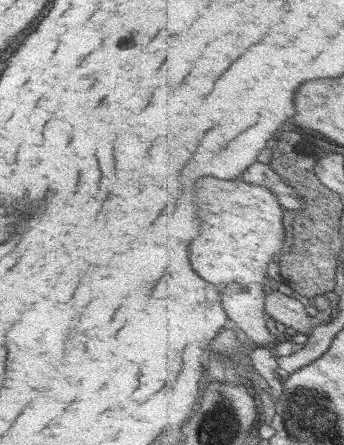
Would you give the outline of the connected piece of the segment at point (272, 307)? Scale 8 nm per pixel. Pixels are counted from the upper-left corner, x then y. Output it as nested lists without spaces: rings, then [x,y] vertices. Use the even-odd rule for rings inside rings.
[[[273,289],[271,291],[264,291],[264,293],[265,312],[275,322],[279,322],[286,328],[290,328],[296,334],[311,333],[311,331],[316,330],[316,327],[321,327],[312,323],[311,316],[307,314],[305,306],[299,302],[299,299]]]

